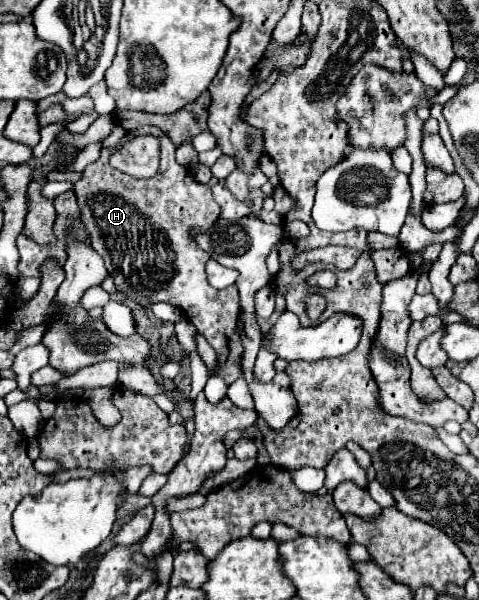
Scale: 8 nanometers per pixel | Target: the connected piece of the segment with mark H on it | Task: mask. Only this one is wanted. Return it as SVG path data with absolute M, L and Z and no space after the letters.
M149 126L149 134L161 140L159 172L149 180L131 178L109 166L107 148L103 148L99 160L91 162L83 170L81 180L75 182L73 186L73 190L77 192L77 204L81 208L81 222L85 224L91 236L91 246L103 256L105 266L111 278L115 280L117 290L143 308L149 308L153 302L167 302L183 310L185 318L197 328L197 332L201 332L207 338L207 342L217 354L217 366L209 370L209 376L219 376L225 380L227 386L231 386L237 378L241 378L241 360L245 352L245 348L241 346L241 336L237 332L240 313L238 289L235 284L222 290L209 286L207 276L205 276L205 264L209 260L209 254L197 248L187 234L189 228L205 230L205 226L211 226L211 222L217 222L221 208L211 198L209 186L197 182L195 176L191 176L193 174L191 168L177 164L175 144L171 142L171 138L157 126Z

